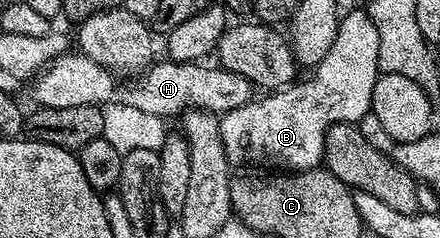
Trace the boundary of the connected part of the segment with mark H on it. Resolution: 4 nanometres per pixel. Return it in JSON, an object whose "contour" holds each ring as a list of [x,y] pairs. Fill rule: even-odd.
{"contour":[[[67,52],[62,57],[50,63],[45,70],[41,71],[33,79],[34,98],[39,107],[47,106],[48,108],[76,108],[77,106],[102,106],[111,100],[131,105],[132,108],[138,108],[141,112],[151,113],[165,120],[170,120],[175,116],[181,116],[188,110],[206,110],[210,114],[225,116],[225,114],[233,115],[235,112],[241,111],[250,102],[250,97],[256,93],[256,87],[253,82],[250,82],[244,76],[240,76],[236,72],[228,72],[219,68],[217,65],[202,66],[201,61],[195,60],[192,62],[171,62],[163,60],[163,62],[155,61],[141,75],[142,78],[135,86],[122,86],[118,90],[118,86],[114,83],[115,75],[111,71],[105,70],[100,64],[92,61],[87,54],[81,52]]]}

